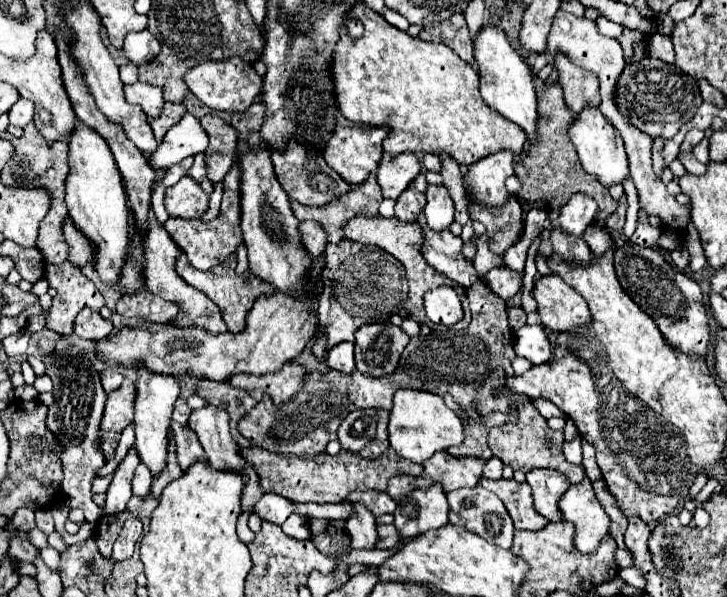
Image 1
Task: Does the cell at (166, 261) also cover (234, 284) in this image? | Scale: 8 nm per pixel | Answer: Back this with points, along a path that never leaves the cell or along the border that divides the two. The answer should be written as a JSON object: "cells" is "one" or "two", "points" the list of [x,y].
{"cells":"two","points":[[183,252],[177,262],[176,271],[178,275],[181,275],[188,285],[202,290],[218,308]]}

